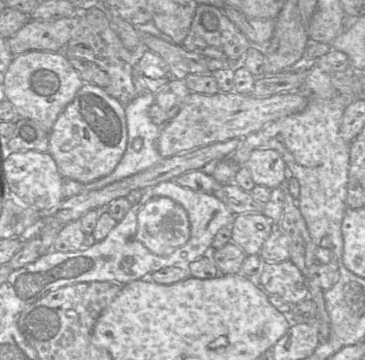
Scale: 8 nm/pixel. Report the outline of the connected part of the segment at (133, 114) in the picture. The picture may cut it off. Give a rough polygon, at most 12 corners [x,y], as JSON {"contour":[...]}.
{"contour":[[155,93],[125,106],[127,147],[109,175],[85,185],[101,189],[156,165],[161,127],[149,117]]}

